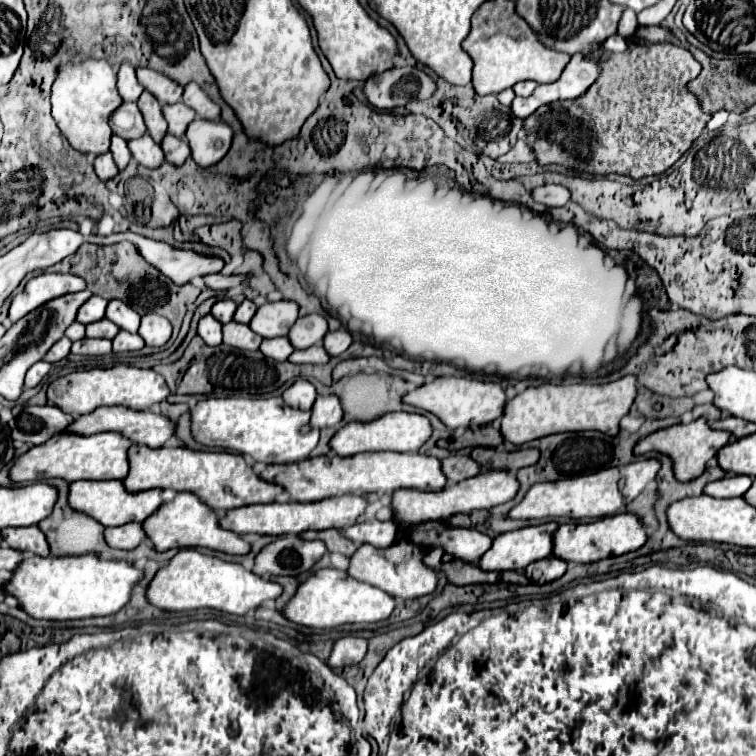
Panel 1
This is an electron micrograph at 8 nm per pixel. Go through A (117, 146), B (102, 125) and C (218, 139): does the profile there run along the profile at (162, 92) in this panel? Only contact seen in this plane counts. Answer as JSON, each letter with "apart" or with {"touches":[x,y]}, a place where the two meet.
{"A":"apart","B":"apart","C":"apart"}

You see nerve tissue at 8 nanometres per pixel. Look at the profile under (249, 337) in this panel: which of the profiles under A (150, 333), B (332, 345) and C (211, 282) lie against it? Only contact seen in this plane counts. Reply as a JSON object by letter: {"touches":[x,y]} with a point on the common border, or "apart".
{"A":"apart","B":"apart","C":"apart"}

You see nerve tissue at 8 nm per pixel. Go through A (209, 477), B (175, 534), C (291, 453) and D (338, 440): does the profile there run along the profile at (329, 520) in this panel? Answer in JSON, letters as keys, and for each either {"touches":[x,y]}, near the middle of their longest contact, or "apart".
{"A":{"touches":[252,504]},"B":{"touches":[229,529]},"C":"apart","D":"apart"}

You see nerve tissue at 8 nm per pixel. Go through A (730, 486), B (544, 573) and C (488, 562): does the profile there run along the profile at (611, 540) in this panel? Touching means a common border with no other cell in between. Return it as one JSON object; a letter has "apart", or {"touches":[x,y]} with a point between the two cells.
{"A":"apart","B":{"touches":[560,558]},"C":{"touches":[553,540]}}

